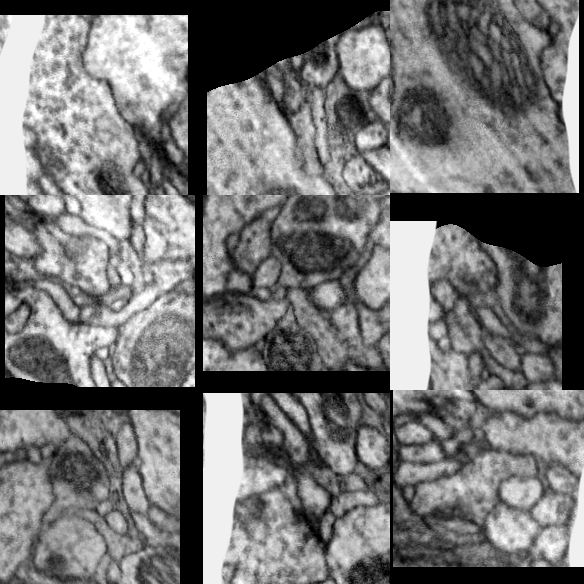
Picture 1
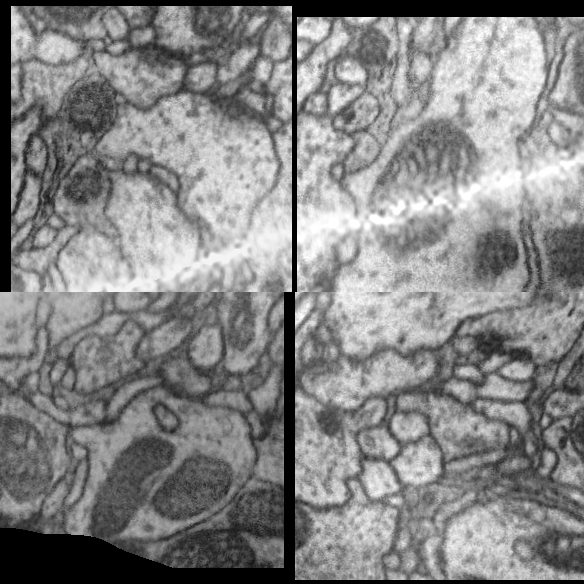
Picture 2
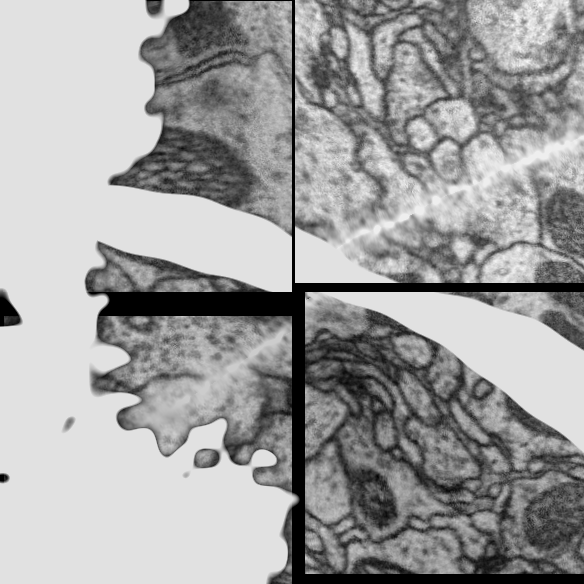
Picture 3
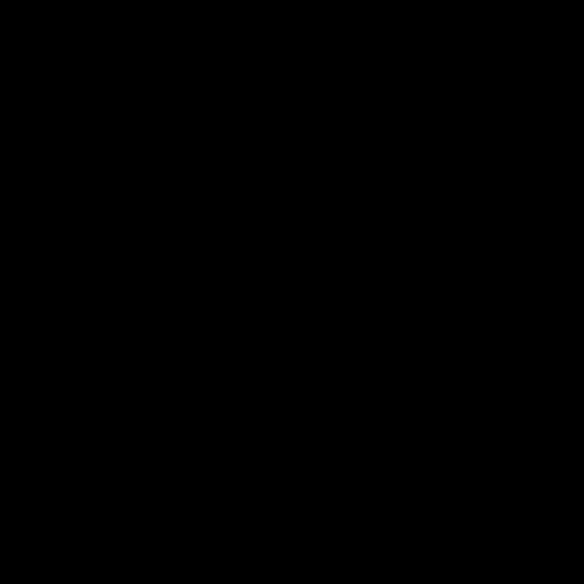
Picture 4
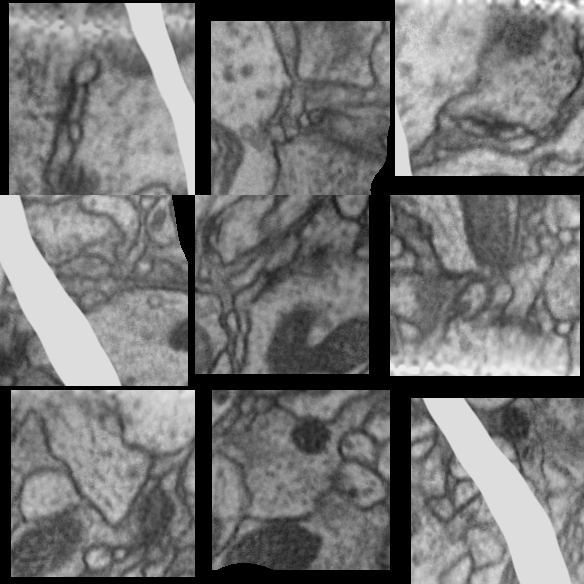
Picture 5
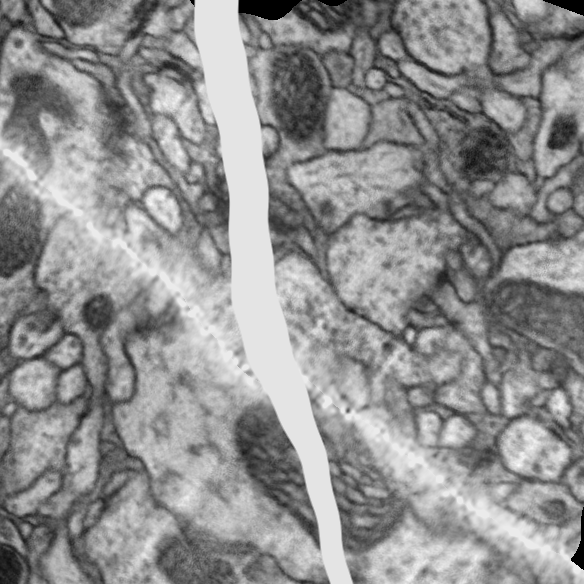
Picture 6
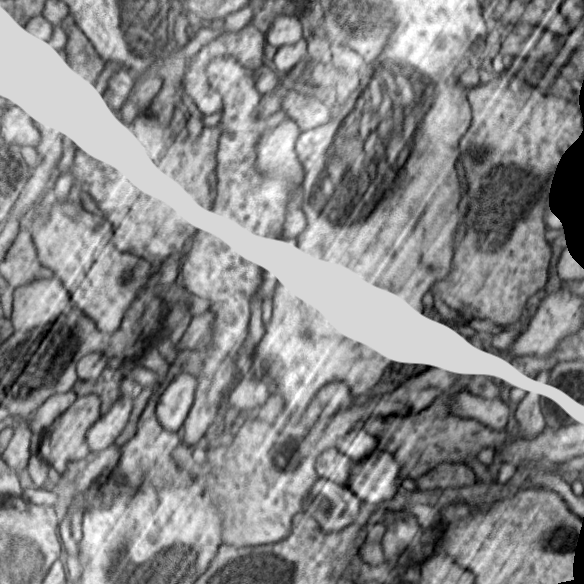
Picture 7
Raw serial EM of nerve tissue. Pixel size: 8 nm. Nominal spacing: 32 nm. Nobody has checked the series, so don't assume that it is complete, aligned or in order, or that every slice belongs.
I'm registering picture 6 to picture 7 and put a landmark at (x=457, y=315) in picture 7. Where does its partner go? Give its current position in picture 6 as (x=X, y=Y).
(x=113, y=489)

